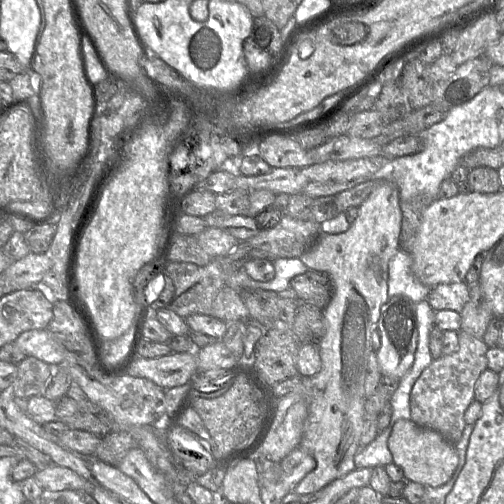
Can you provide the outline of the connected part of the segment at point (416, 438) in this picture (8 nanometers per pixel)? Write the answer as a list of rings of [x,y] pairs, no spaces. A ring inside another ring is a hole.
[[[399,419],[394,424],[388,447],[393,456],[393,463],[403,470],[406,481],[417,482],[423,486],[439,487],[446,484],[459,463],[454,444],[437,431],[420,427],[411,419]]]

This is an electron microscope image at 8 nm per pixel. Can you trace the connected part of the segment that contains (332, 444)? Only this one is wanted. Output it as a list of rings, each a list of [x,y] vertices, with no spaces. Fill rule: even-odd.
[[[380,181],[359,206],[357,218],[347,231],[320,233],[314,244],[299,257],[308,269],[326,273],[333,285],[333,296],[323,309],[326,332],[318,343],[321,370],[315,376],[303,379],[303,386],[309,391],[309,412],[299,446],[314,456],[316,467],[294,487],[293,492],[300,496],[321,490],[357,469],[354,457],[360,449],[365,421],[365,379],[372,351],[372,333],[378,328],[381,307],[389,299],[388,266],[400,248],[401,226],[399,190],[392,182]]]

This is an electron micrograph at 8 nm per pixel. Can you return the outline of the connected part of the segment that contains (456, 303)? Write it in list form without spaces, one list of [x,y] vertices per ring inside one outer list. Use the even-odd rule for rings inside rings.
[[[466,281],[458,283],[443,283],[431,288],[427,298],[432,309],[453,310],[461,312],[469,300],[470,285]]]

